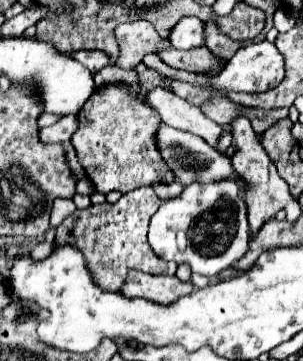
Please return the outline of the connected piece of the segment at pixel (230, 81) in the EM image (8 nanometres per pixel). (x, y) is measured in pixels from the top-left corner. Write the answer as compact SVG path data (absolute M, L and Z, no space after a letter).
M262 41L262 43L254 43L248 45L244 49L240 49L224 67L224 71L216 77L204 77L203 74L191 73L184 70L172 68L165 64L158 55L148 54L142 61L147 67L151 67L162 73L164 76L172 79L176 77L178 81L188 81L192 85L208 85L214 87L218 91L238 91L238 93L262 93L268 91L272 87L276 87L282 77L284 77L284 57L282 53L276 49L274 43Z

